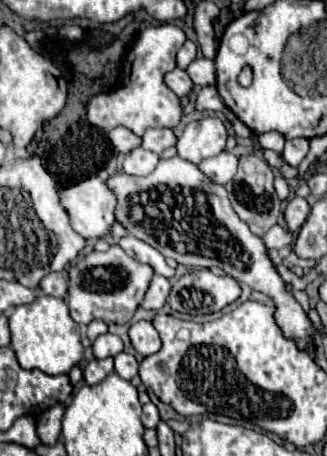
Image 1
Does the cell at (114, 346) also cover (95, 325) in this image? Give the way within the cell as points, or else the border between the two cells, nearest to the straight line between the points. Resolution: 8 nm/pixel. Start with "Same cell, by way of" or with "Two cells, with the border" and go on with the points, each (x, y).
Two cells, with the border (93, 343), (94, 340), (98, 338), (98, 336), (101, 336), (102, 334), (107, 334), (111, 330)

